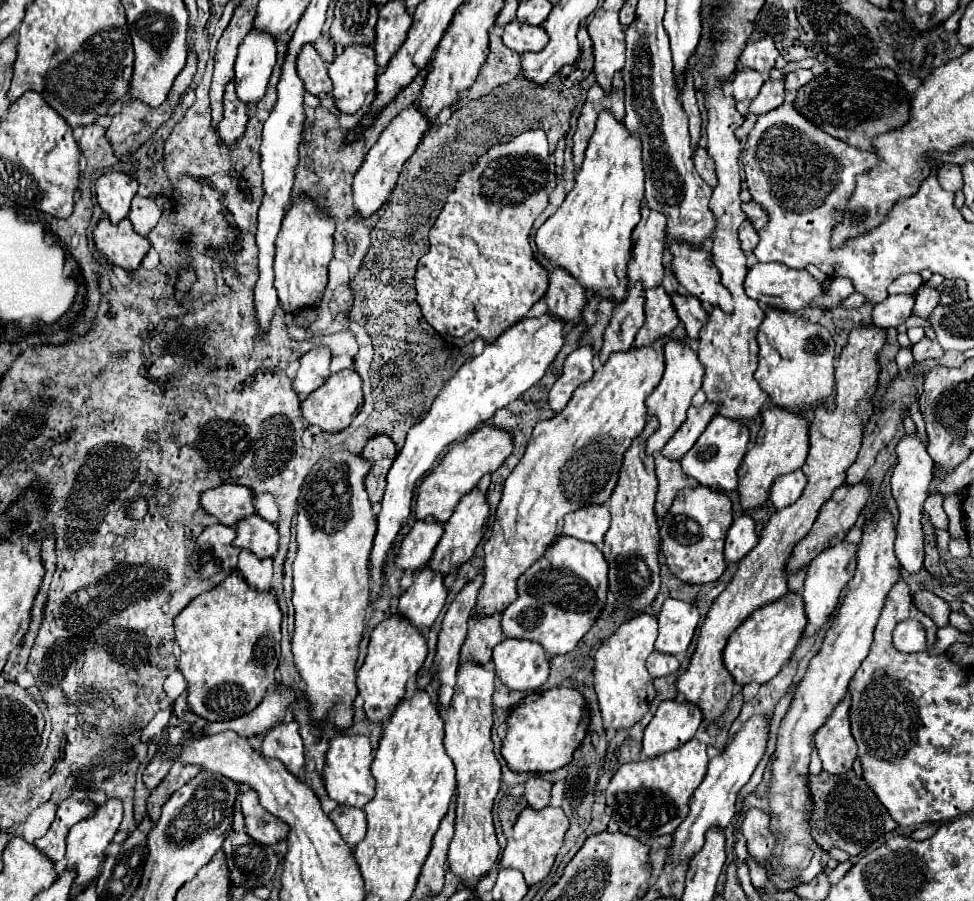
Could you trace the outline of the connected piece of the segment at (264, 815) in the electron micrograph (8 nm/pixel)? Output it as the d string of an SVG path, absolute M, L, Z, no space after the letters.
M250 789L248 793L240 793L238 799L242 803L246 831L252 839L256 839L260 845L276 845L288 837L288 825L260 807L256 791Z

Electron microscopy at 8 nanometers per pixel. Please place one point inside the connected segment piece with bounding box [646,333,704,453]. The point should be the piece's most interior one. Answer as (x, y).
(683, 376)

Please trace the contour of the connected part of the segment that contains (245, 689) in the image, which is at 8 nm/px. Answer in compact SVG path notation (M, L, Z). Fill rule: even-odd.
M228 575L220 585L196 597L174 621L180 645L180 671L188 681L188 709L206 721L230 721L254 711L274 683L280 657L280 609L272 593L256 593L238 575Z

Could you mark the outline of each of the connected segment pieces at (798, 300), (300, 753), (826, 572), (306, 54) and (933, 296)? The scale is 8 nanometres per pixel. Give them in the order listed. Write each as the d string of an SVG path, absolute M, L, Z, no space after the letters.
M756 263L756 265L752 265L748 269L744 289L746 289L748 297L758 299L760 305L778 307L778 309L784 309L790 313L804 313L806 309L810 309L810 305L816 297L824 295L824 285L816 277L812 277L806 269L792 269L782 263Z
M280 723L274 729L270 729L262 741L262 753L264 757L272 757L284 763L284 767L292 775L300 775L300 769L304 767L304 745L302 737L298 733L298 723Z
M846 541L834 545L830 549L826 549L826 551L822 551L808 565L808 573L806 573L806 581L804 581L804 591L802 591L808 623L806 623L802 639L810 637L810 635L816 635L830 621L830 617L832 617L832 613L834 613L834 609L838 605L842 589L850 581L850 571L854 571L854 569L856 569L856 545L850 545Z
M304 45L300 57L296 61L304 87L312 95L322 95L332 91L332 79L328 77L328 67L314 49L314 45Z
M922 285L922 287L918 289L918 297L916 297L916 305L914 305L914 309L912 309L912 315L922 317L922 319L928 319L928 315L930 315L932 309L938 305L938 301L940 301L938 291Z

